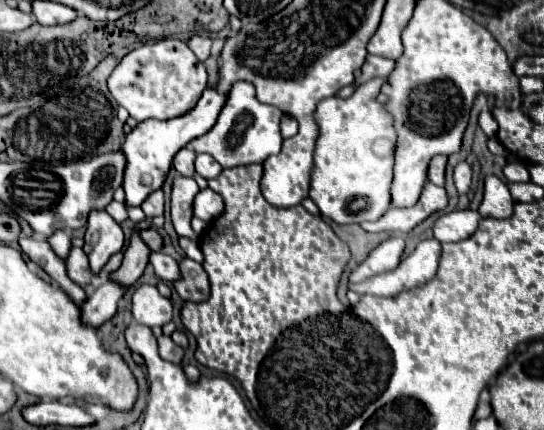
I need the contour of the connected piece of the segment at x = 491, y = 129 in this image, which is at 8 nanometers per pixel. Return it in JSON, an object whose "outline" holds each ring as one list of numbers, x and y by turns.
{"outline":[[486,110,486,112,482,112,482,114,480,114,478,124,480,124,480,128,484,130,484,134,486,134,488,138,490,138,490,136,496,136,498,124,496,124,496,120,490,116,490,110]]}

